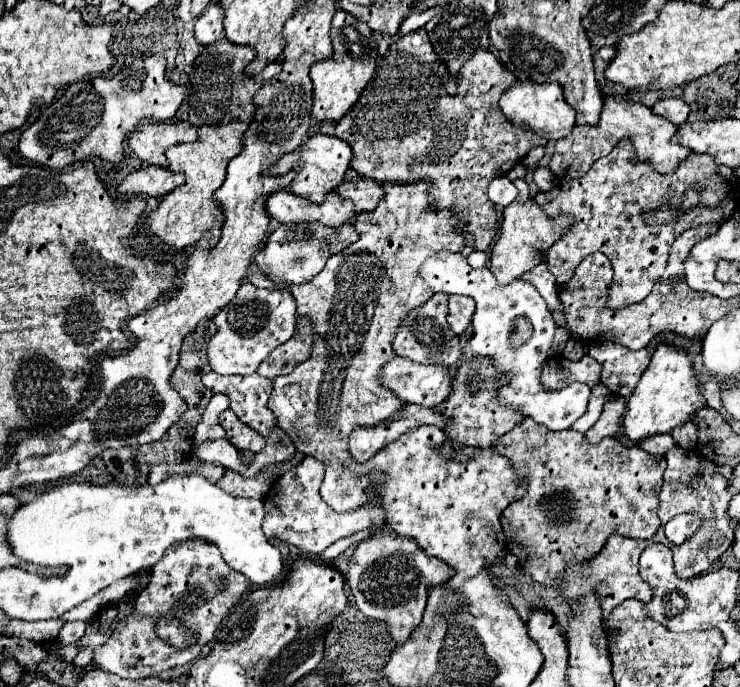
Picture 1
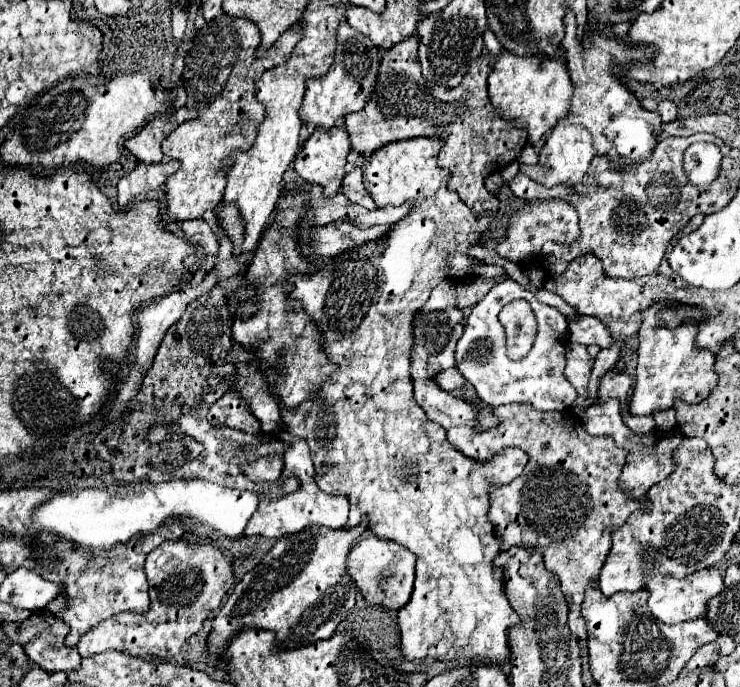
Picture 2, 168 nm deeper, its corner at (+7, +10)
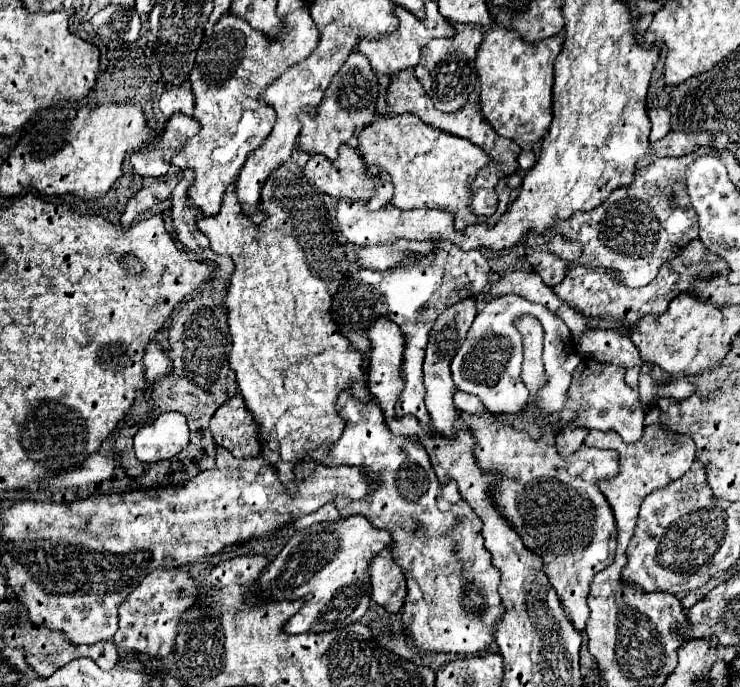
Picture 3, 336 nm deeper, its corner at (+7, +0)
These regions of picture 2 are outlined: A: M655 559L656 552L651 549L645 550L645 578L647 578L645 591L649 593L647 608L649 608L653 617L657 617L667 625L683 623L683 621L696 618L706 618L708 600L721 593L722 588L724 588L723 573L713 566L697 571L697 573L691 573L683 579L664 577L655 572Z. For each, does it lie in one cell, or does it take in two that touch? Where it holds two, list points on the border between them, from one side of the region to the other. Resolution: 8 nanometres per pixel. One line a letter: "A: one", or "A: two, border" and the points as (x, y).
A: one

